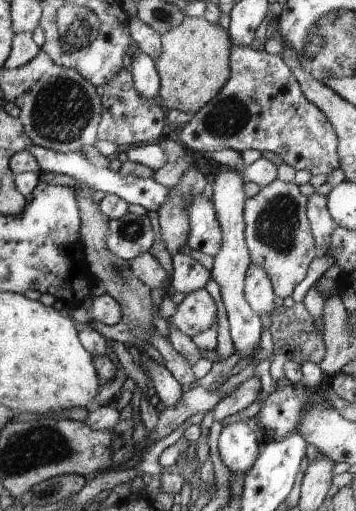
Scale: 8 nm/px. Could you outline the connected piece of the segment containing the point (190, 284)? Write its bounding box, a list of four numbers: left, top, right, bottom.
[169,253,211,295]

